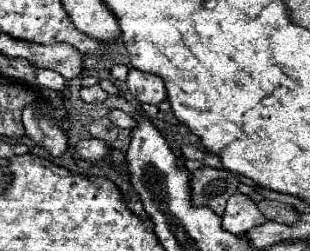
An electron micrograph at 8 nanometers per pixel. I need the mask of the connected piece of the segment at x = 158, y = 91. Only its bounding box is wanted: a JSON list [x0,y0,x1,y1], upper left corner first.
[127,69,167,103]

